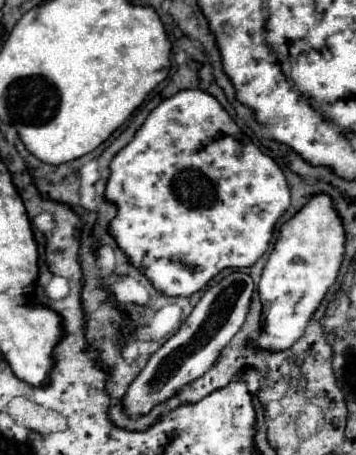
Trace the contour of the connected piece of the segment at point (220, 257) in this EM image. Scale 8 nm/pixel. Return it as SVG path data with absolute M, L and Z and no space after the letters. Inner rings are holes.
M184 89L184 91L178 91L176 95L164 99L156 109L152 109L150 115L146 117L146 121L142 123L142 127L136 131L134 139L124 149L120 149L114 155L114 159L110 161L110 177L106 181L104 199L108 203L116 205L116 217L110 221L108 233L118 243L118 249L122 249L122 253L128 257L128 263L132 267L140 269L158 293L162 293L166 297L190 297L190 295L198 293L200 289L204 289L206 283L210 279L214 279L222 269L226 269L226 267L236 267L236 269L252 267L268 249L274 225L290 205L290 189L288 189L288 183L286 183L282 169L274 163L274 159L264 155L252 141L240 141L242 137L244 135L240 133L236 123L230 119L230 115L222 109L222 105L212 95L208 95L200 89ZM176 257L196 257L196 259L194 259L194 263L184 265Z

